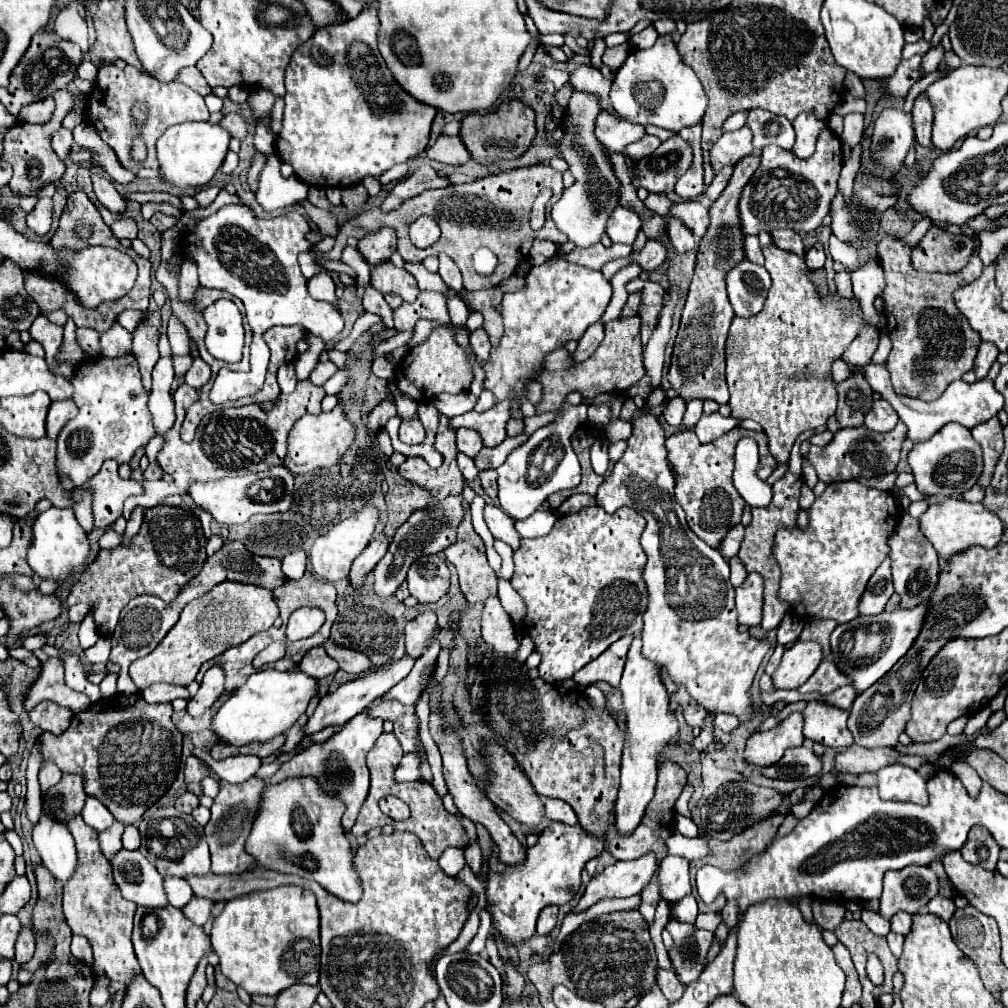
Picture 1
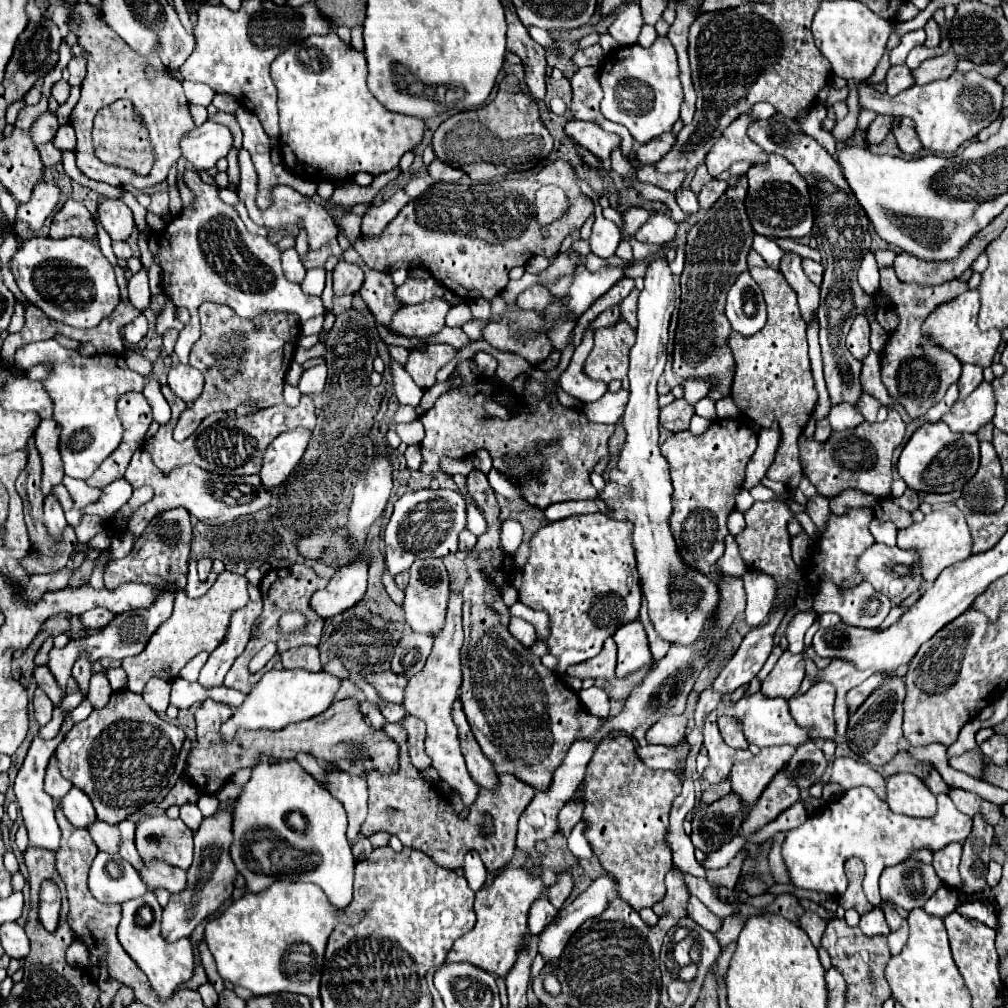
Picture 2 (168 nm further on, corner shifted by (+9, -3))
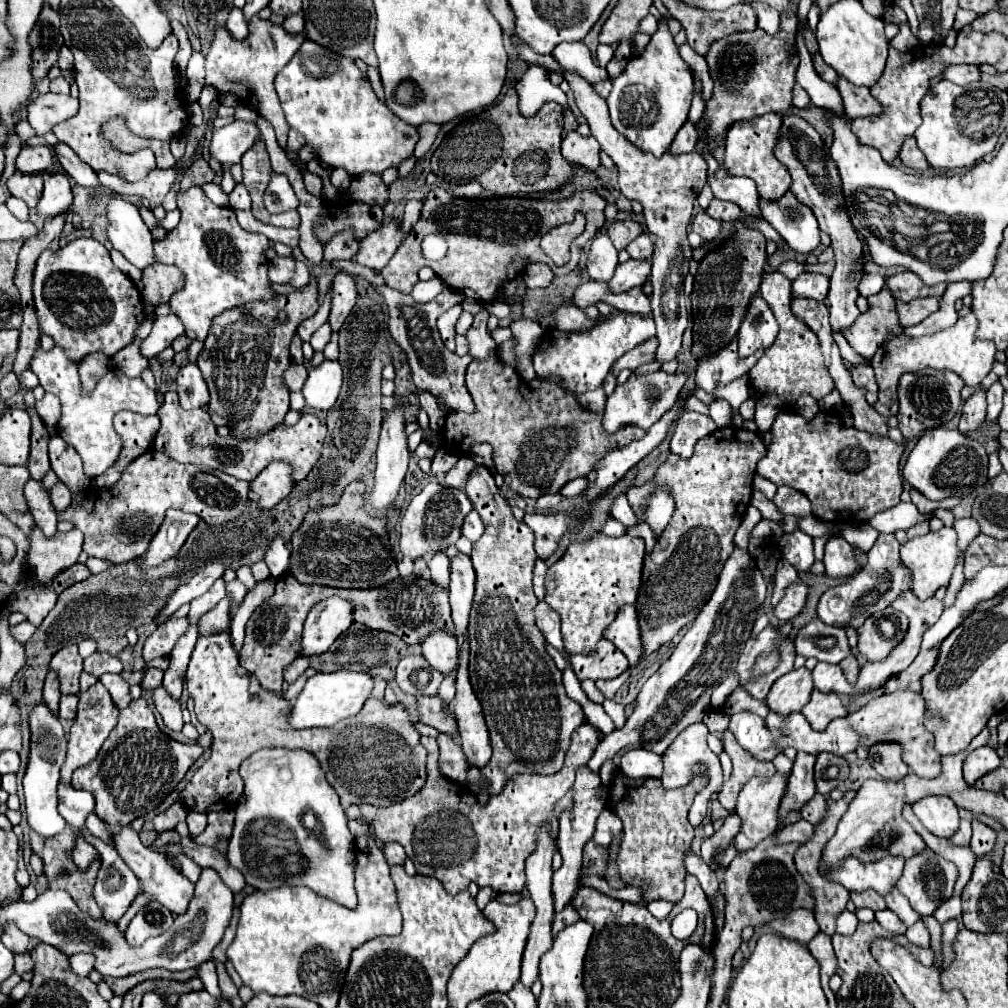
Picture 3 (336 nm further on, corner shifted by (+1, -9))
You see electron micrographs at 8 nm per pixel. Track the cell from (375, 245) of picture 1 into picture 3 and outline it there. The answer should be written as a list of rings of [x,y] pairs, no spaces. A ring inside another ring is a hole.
[[[343,273],[335,277],[333,283],[333,299],[331,299],[331,313],[329,313],[329,325],[333,331],[339,331],[351,309],[357,301],[357,287],[355,281]]]

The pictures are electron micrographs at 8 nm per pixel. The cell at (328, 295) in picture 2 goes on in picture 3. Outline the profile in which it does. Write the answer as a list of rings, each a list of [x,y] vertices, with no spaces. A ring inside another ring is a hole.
[[[332,332],[331,341],[326,345],[323,350],[325,359],[337,360],[339,357],[339,347],[338,347],[338,332]]]

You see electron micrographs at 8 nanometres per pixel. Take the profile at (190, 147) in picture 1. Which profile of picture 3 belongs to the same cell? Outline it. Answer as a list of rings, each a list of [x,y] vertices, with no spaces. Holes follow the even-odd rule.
[[[235,119],[233,123],[213,133],[209,153],[221,165],[233,165],[233,163],[239,163],[243,153],[255,145],[257,137],[259,137],[257,125]]]

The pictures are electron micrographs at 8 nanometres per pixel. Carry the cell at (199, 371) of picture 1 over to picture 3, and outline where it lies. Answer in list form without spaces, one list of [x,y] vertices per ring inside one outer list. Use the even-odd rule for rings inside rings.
[[[195,363],[181,367],[175,383],[177,383],[177,393],[179,393],[179,403],[183,409],[199,409],[209,403],[207,383]]]

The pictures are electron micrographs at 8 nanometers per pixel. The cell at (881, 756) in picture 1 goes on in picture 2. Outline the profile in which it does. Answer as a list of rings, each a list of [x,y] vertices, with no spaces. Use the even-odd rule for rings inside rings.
[[[975,747],[975,749],[959,755],[959,757],[951,757],[949,759],[949,767],[957,769],[957,771],[963,771],[963,773],[975,777],[975,779],[981,779],[981,777],[985,777],[987,761],[985,761],[983,753]]]

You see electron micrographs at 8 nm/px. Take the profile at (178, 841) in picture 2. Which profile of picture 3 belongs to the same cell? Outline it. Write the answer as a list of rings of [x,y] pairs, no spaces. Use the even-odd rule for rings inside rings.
[[[173,857],[173,859],[177,859],[179,863],[181,863],[181,867],[183,867],[183,875],[191,881],[191,883],[197,883],[197,879],[199,879],[199,875],[201,875],[201,867],[197,865],[197,863],[193,863],[191,859],[187,859],[187,857]]]

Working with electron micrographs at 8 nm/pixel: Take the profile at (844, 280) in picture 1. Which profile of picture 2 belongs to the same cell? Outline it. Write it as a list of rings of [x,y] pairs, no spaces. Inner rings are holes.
[[[779,113],[771,119],[755,121],[749,125],[747,135],[767,153],[779,153],[787,157],[799,173],[805,173],[805,179],[809,181],[809,191],[813,197],[813,209],[815,209],[815,227],[813,235],[821,237],[823,249],[825,249],[825,275],[821,283],[821,303],[817,309],[817,317],[821,323],[819,341],[821,341],[821,353],[823,353],[823,369],[825,369],[825,381],[827,391],[833,405],[849,403],[857,405],[861,397],[861,363],[853,359],[849,349],[845,347],[845,337],[849,333],[851,323],[857,315],[865,315],[869,309],[877,311],[875,297],[867,295],[857,285],[857,269],[861,265],[863,255],[871,247],[871,221],[867,213],[861,209],[861,205],[855,201],[855,195],[851,187],[847,185],[841,165],[835,157],[831,157],[817,141],[813,141],[807,135],[801,135],[795,121],[781,117]]]

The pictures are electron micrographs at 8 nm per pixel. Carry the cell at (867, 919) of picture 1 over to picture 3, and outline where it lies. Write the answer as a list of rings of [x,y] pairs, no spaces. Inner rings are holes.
[[[889,909],[877,911],[877,913],[875,913],[875,919],[881,923],[881,927],[885,927],[887,931],[891,931],[891,933],[895,933],[895,935],[901,935],[901,933],[907,931],[905,923],[901,923],[901,919],[899,919],[893,911],[889,911]]]

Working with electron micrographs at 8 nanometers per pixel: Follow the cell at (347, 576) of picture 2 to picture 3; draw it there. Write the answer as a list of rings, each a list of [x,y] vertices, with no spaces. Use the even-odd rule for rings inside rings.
[[[325,599],[309,611],[309,617],[303,627],[301,641],[301,657],[313,657],[327,653],[333,641],[349,629],[353,607],[345,603],[345,599]]]

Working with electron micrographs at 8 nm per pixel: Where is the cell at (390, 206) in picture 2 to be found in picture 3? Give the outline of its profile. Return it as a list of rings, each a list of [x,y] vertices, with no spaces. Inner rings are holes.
[[[397,223],[383,225],[381,229],[373,231],[373,235],[367,235],[365,239],[359,241],[359,251],[351,261],[381,271],[389,263],[391,255],[397,251],[399,243],[401,243],[399,225]]]

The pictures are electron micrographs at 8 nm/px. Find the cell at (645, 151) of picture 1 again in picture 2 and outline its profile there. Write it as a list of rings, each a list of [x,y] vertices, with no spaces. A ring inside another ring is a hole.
[[[663,133],[661,137],[655,137],[643,145],[639,145],[635,149],[635,157],[639,165],[651,165],[653,161],[659,161],[675,143],[675,135],[673,133]]]

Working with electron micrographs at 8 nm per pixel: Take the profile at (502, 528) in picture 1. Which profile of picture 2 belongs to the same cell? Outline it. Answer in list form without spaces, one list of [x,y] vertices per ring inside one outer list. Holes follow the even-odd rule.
[[[469,505],[467,509],[467,529],[473,533],[473,535],[483,535],[487,531],[487,519],[483,517],[483,513],[475,507],[475,505]]]

